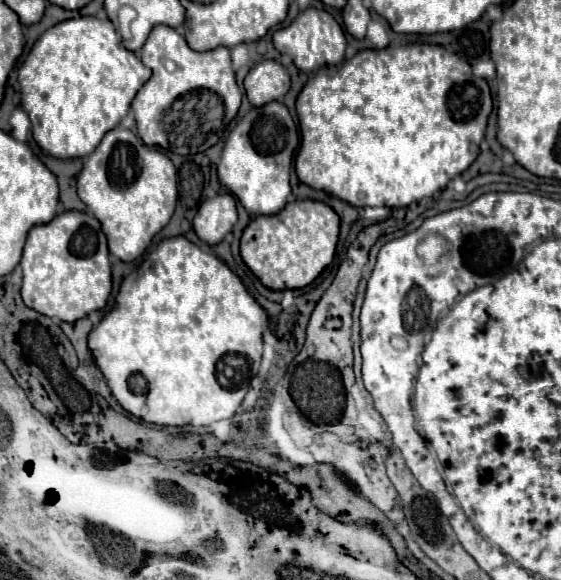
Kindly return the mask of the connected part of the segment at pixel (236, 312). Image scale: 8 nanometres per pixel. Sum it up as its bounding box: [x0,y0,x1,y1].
[89,236,269,426]

